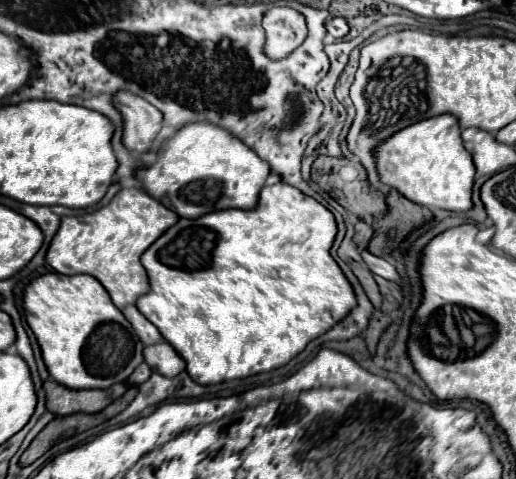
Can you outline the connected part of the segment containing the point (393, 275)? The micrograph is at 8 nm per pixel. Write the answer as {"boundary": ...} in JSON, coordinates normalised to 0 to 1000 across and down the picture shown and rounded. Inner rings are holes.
{"boundary":[[[702,522],[698,530],[702,530],[702,539],[709,543],[713,559],[717,559],[729,576],[740,576],[740,580],[760,585],[760,589],[771,589],[771,593],[779,589],[779,576],[771,572],[771,564],[767,564],[756,547],[748,547],[748,543],[740,543],[740,539],[733,539],[733,534],[717,530],[713,522]]]}

